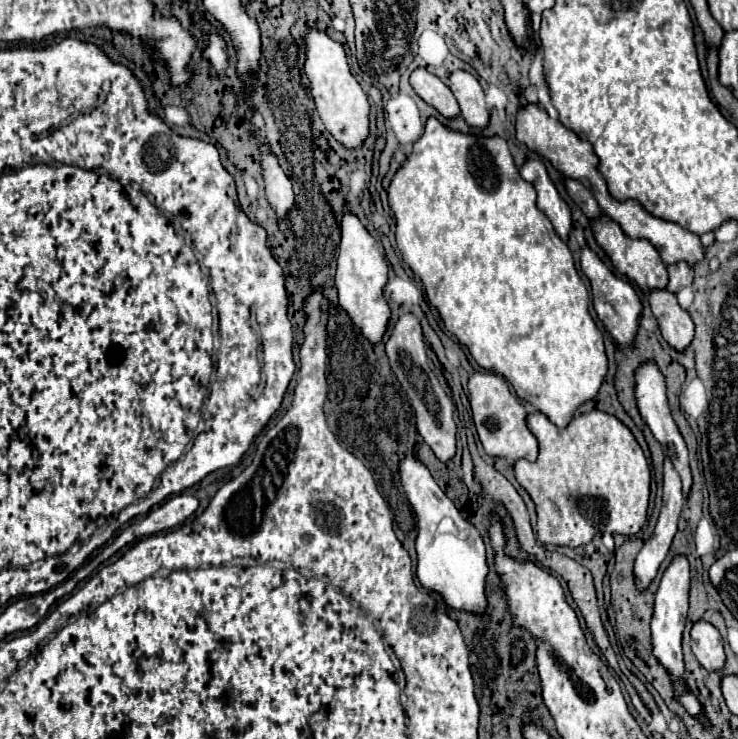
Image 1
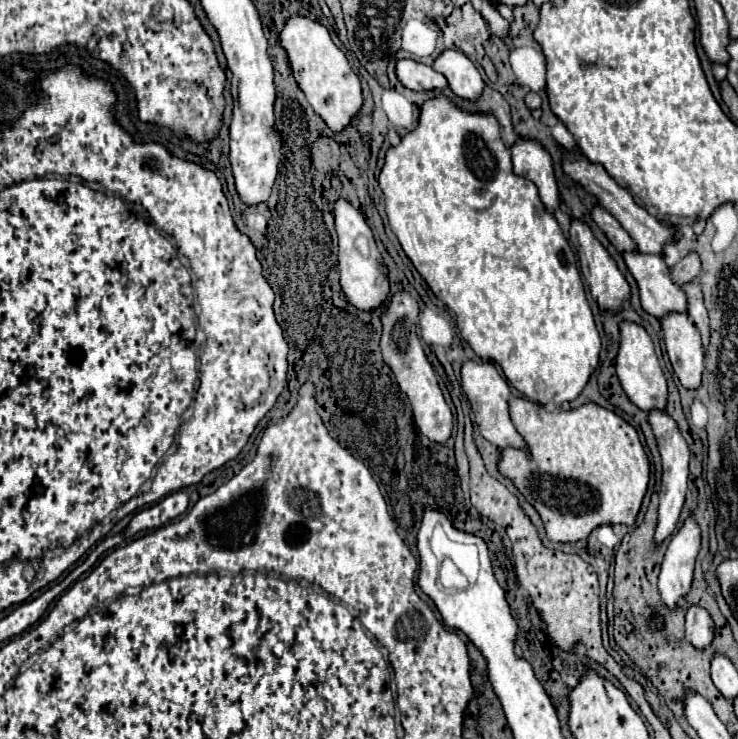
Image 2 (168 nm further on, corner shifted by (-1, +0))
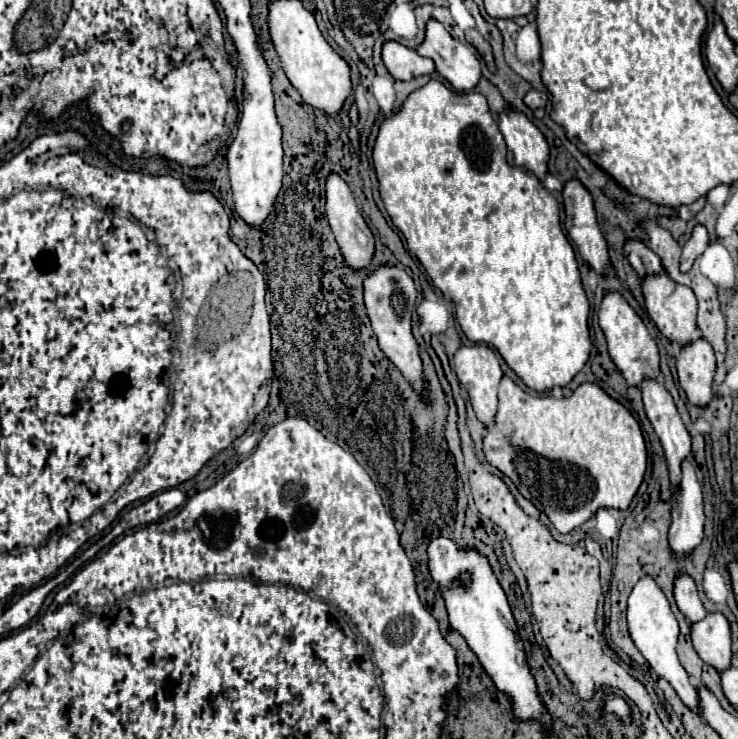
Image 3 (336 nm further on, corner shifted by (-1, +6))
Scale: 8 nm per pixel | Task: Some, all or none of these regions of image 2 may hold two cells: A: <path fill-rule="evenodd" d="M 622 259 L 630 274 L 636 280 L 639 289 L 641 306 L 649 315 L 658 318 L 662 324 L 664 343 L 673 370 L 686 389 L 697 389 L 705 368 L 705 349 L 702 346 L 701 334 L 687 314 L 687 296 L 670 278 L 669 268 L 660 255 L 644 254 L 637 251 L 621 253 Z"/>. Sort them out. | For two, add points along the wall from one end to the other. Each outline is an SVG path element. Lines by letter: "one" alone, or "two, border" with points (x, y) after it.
A: two, border (686, 312), (667, 312), (659, 320)

